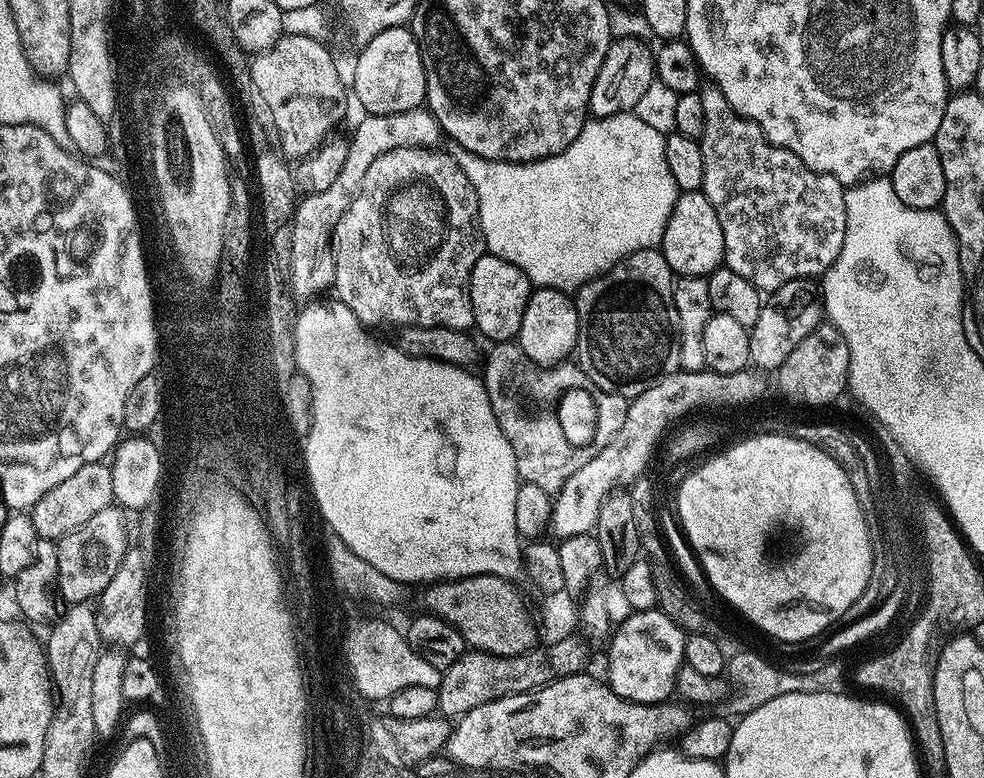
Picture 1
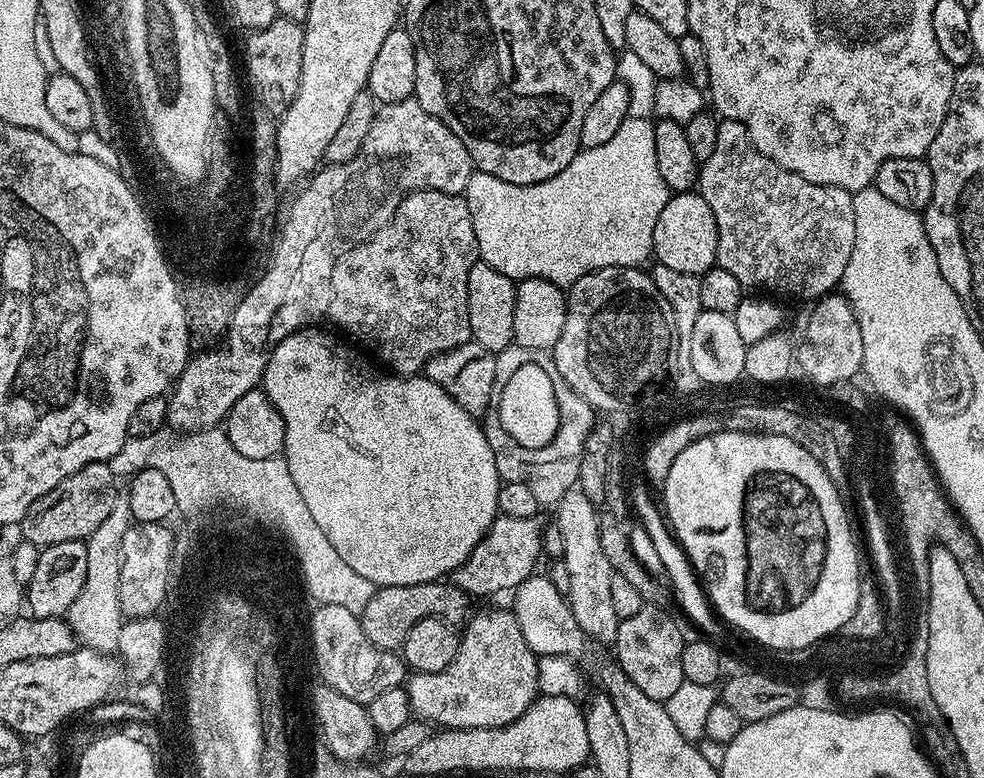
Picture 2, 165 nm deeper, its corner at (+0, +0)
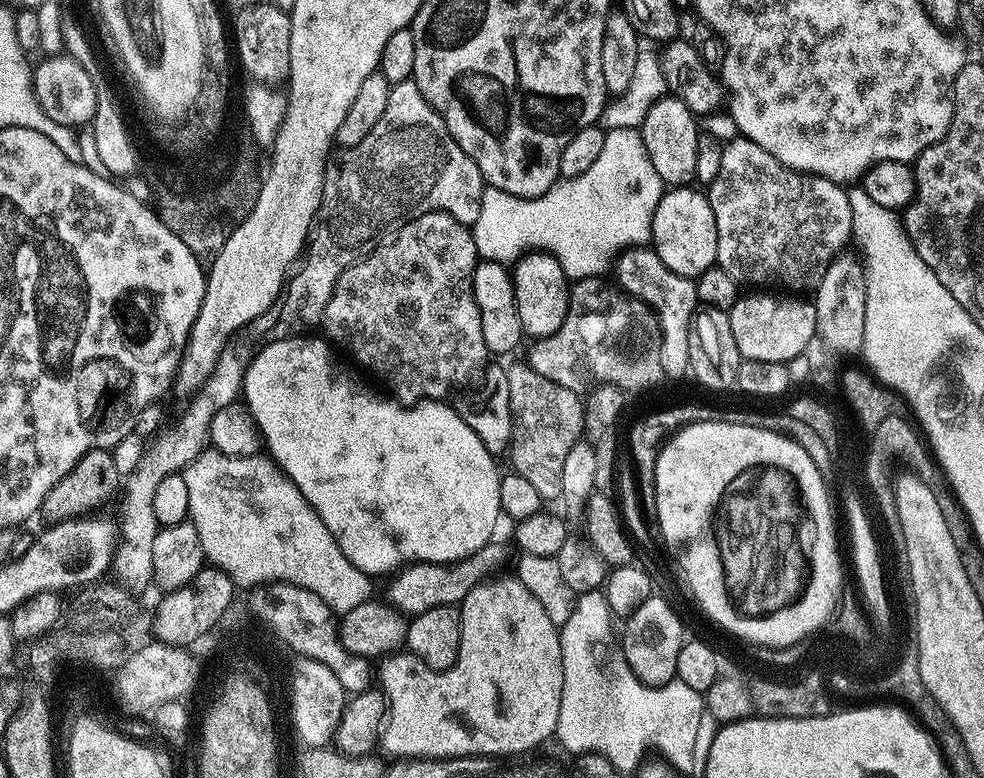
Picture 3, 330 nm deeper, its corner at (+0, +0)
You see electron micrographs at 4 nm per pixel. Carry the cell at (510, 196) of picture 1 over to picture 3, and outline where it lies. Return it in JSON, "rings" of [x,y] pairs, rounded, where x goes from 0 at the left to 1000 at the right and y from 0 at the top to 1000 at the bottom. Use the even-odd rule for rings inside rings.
{"rings":[[[644,165],[617,166],[608,204],[596,224],[582,231],[570,230],[558,247],[542,257],[532,257],[522,249],[514,249],[505,242],[493,240],[488,256],[484,287],[479,289],[488,334],[501,334],[513,342],[542,323],[557,324],[569,338],[578,361],[601,360],[613,356],[620,341],[636,319],[654,316],[663,307],[665,270],[674,254],[677,238],[669,229],[661,198],[657,198],[657,183]]]}

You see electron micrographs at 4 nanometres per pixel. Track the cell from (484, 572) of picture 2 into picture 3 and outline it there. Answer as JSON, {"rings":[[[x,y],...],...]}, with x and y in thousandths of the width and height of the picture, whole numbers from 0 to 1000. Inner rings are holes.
{"rings":[[[500,699],[492,701],[483,712],[460,725],[429,724],[422,721],[408,729],[394,751],[393,775],[400,784],[413,792],[420,792],[441,779],[466,778],[482,753],[497,739],[504,720],[504,707]]]}

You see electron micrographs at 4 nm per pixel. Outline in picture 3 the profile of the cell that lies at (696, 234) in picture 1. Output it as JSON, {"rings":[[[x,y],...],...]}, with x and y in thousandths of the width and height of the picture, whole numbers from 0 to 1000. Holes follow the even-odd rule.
{"rings":[[[687,239],[676,246],[665,270],[662,317],[673,332],[682,350],[690,355],[708,357],[728,339],[730,326],[730,290],[726,285],[726,270],[718,251],[703,239]]]}

